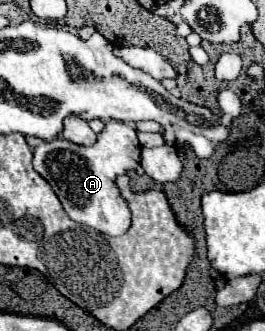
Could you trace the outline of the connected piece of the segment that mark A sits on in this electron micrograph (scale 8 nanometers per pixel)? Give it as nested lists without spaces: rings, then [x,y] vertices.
[[[109,120],[93,146],[79,146],[65,138],[41,142],[33,150],[33,168],[49,182],[71,220],[107,236],[121,236],[131,226],[131,212],[115,186],[115,178],[135,170],[139,166],[139,156],[141,146],[135,128],[126,122]]]

